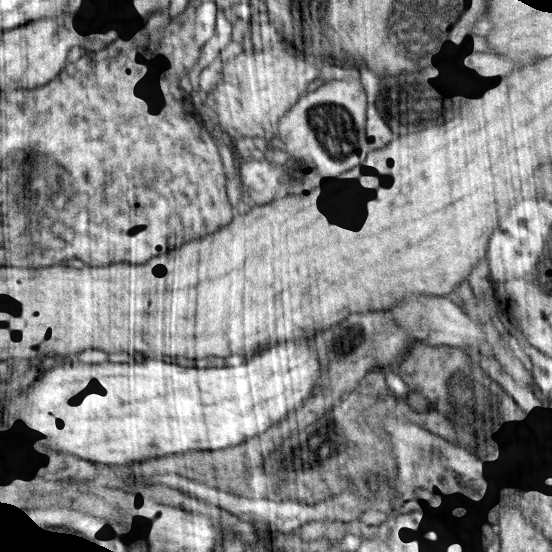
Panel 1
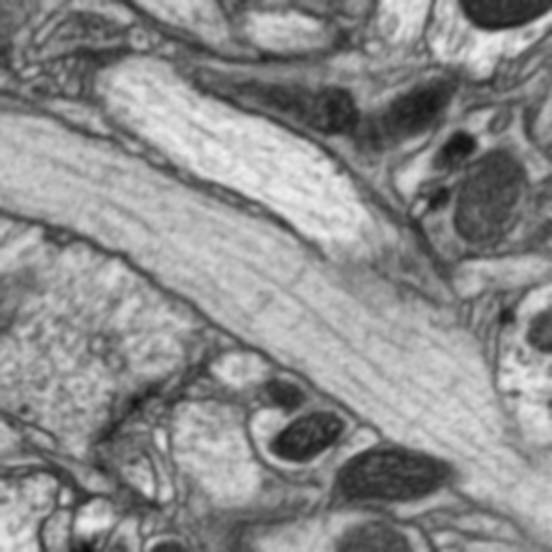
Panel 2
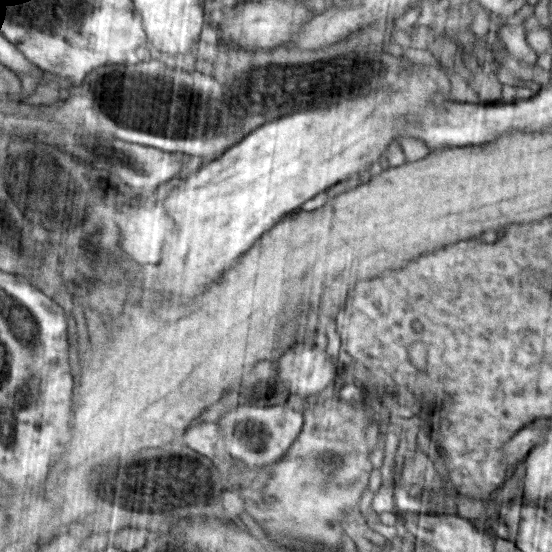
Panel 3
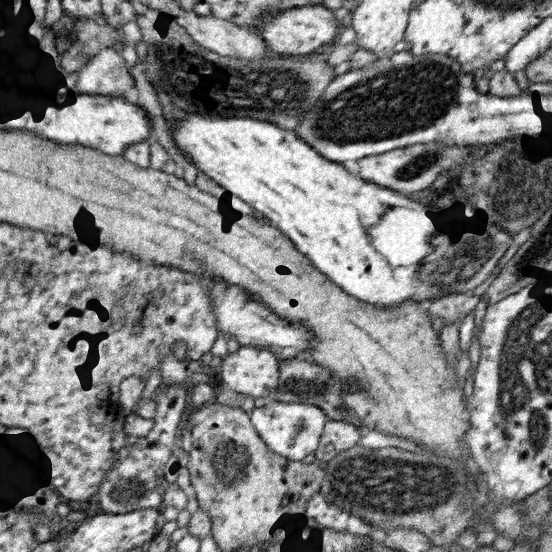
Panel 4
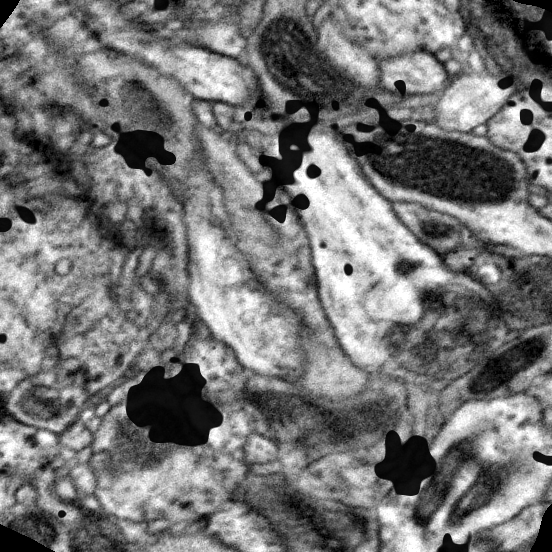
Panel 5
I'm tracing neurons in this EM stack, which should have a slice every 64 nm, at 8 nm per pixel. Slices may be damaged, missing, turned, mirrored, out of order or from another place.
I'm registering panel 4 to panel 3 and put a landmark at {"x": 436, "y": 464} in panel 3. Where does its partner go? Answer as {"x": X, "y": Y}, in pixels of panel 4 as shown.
{"x": 119, "y": 464}

